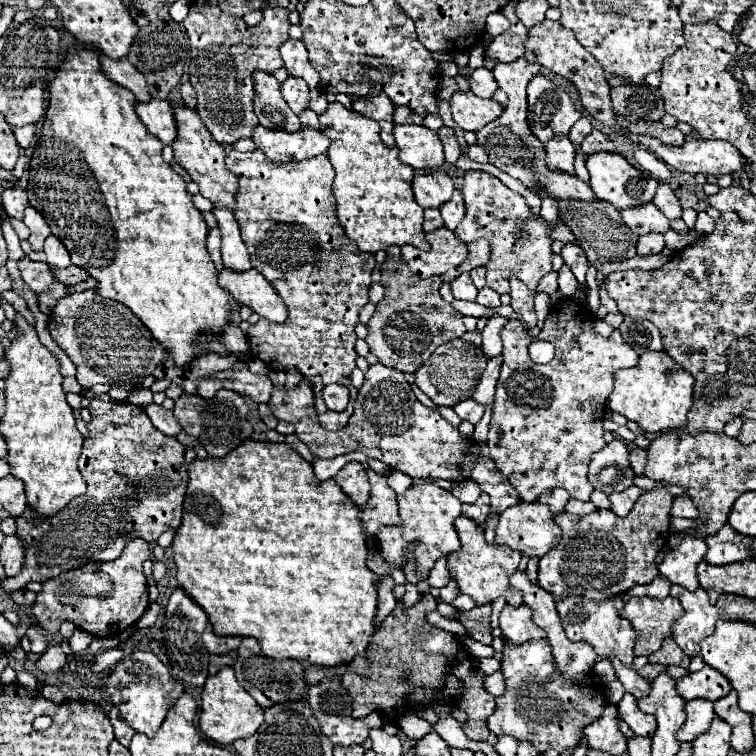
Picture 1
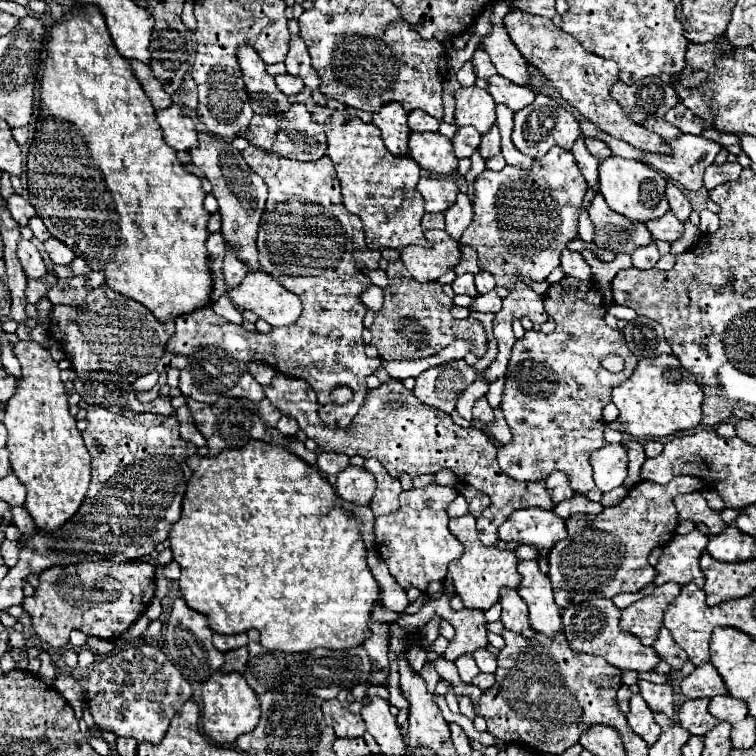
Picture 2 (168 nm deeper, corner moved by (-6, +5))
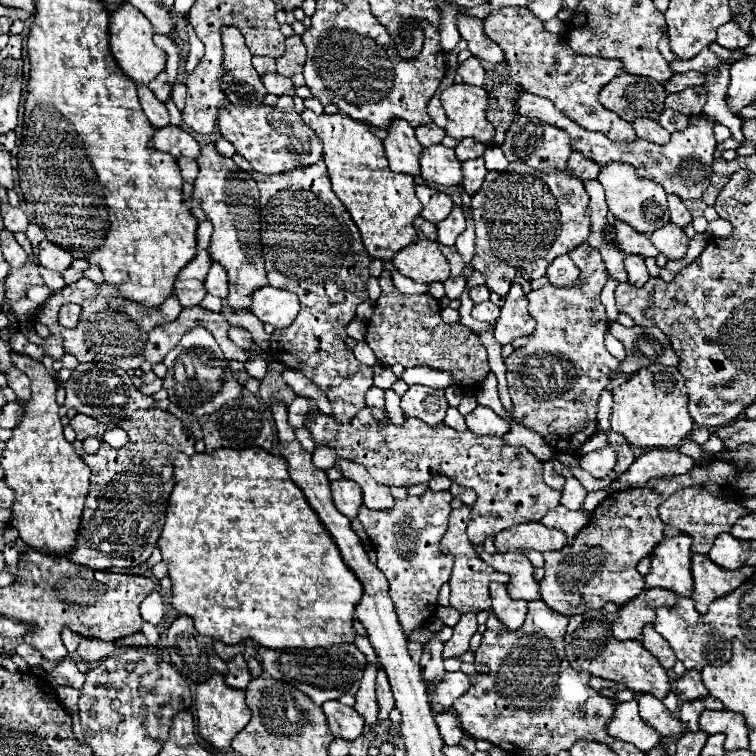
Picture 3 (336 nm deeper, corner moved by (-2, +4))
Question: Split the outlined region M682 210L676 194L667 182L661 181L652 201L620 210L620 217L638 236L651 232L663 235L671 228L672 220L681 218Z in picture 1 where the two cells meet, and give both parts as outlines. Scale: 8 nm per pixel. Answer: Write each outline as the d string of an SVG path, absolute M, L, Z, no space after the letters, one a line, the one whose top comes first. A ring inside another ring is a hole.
M661 181L659 183L655 196L652 198L652 202L670 221L681 218L683 209L676 194L674 194L667 182Z
M652 201L639 207L620 210L620 217L638 236L651 232L659 232L663 235L671 228L670 219L666 218Z

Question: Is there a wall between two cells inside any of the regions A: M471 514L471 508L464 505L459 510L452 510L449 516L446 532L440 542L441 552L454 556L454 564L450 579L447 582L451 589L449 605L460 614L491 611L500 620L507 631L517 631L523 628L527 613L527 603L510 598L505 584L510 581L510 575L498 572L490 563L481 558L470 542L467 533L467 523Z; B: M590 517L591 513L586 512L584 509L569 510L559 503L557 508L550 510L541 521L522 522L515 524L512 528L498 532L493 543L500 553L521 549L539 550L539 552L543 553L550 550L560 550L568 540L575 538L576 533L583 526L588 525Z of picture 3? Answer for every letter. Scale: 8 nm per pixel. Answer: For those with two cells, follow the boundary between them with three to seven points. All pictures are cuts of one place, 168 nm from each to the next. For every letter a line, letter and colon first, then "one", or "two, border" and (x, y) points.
A: two, border (504, 584), (494, 581), (488, 586), (491, 610)
B: two, border (541, 520), (547, 526), (556, 527), (568, 539)

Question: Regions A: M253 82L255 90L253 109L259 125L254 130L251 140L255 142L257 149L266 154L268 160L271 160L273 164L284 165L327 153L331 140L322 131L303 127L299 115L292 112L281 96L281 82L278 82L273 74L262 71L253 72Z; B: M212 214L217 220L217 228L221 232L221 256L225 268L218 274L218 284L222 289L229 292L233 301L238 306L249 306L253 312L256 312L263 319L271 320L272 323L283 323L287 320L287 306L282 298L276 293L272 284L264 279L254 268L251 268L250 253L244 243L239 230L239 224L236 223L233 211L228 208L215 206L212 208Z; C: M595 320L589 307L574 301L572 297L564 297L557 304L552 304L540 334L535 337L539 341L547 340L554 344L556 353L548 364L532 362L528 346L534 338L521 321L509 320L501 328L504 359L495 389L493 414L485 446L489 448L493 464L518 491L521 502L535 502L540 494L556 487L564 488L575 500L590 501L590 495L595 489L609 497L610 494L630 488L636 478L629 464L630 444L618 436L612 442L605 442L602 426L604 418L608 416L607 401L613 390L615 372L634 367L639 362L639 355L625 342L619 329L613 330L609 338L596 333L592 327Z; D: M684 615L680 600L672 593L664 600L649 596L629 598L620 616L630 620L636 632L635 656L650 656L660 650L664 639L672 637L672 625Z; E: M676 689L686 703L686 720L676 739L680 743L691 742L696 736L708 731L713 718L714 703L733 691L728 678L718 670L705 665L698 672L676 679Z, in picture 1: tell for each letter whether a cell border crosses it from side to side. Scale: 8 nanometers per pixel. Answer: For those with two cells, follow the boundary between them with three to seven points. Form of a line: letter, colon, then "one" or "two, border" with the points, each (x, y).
A: two, border (259, 125), (291, 132), (298, 131), (303, 127)
B: two, border (225, 268), (228, 267), (239, 271), (250, 268)
C: two, border (606, 442), (590, 458), (588, 465), (587, 479), (595, 488)
D: one
E: two, border (687, 701), (705, 698), (709, 699), (712, 703)

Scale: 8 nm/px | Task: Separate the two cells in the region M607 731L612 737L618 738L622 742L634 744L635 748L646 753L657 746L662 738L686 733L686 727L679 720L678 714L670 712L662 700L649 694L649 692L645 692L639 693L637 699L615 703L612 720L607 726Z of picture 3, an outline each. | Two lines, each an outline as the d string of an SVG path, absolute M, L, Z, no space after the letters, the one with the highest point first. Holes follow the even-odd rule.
M649 692L639 693L637 697L639 712L649 727L658 731L662 738L686 733L686 727L679 720L678 714L670 712L662 700Z
M637 699L615 703L607 731L622 742L634 744L642 753L648 752L662 740L658 731L654 731L654 728L649 727L642 719Z

